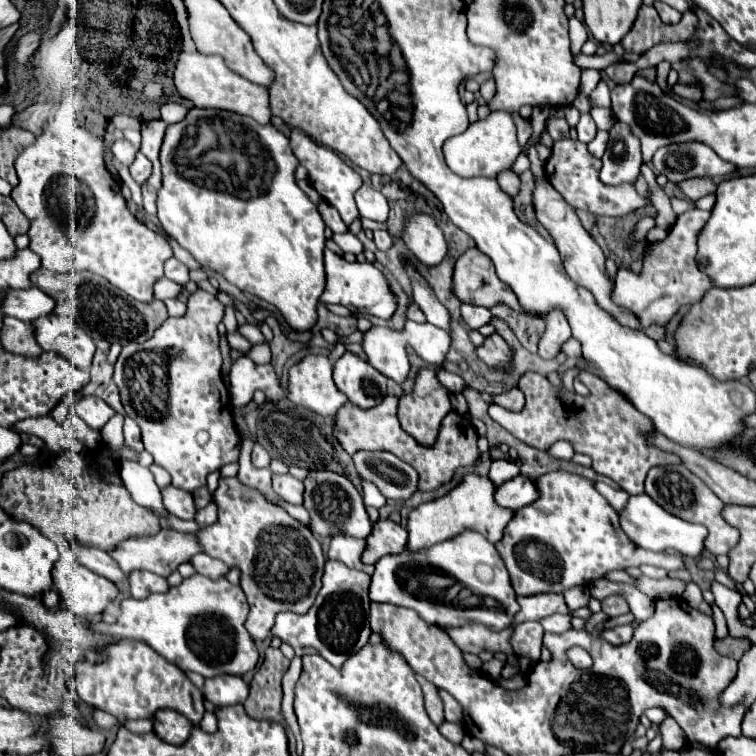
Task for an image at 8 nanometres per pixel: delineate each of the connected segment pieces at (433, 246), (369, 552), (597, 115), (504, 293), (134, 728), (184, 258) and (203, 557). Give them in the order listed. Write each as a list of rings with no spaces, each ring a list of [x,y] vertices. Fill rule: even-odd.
[[[413,214],[405,226],[403,240],[411,254],[427,266],[435,266],[443,260],[447,252],[447,242],[443,232],[437,228],[435,220],[425,214]]]
[[[393,520],[375,522],[375,530],[367,538],[365,552],[361,556],[363,564],[377,564],[379,558],[389,554],[401,554],[407,546],[407,530]]]
[[[593,106],[591,108],[591,116],[597,124],[599,130],[609,130],[615,122],[615,114],[611,112],[611,108],[603,108],[603,106]]]
[[[469,248],[457,258],[453,290],[459,296],[459,300],[467,304],[485,308],[505,304],[515,312],[527,314],[519,304],[515,292],[499,280],[491,266],[491,260],[483,252],[479,252],[479,248]]]
[[[129,720],[125,726],[127,726],[131,732],[145,734],[153,730],[153,720]]]
[[[165,236],[165,240],[171,244],[171,248],[173,248],[173,256],[177,258],[177,260],[181,260],[187,268],[191,268],[191,270],[201,270],[201,264],[185,250],[185,248],[181,248],[173,238],[169,238],[169,236]]]
[[[195,554],[191,558],[191,564],[195,566],[195,570],[199,574],[203,574],[207,578],[213,578],[213,580],[217,580],[219,576],[225,576],[227,570],[229,570],[227,564],[223,564],[221,560],[215,560],[215,558],[207,556],[207,554]]]

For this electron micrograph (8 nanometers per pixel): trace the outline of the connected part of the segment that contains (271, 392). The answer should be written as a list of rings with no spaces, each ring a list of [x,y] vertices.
[[[239,356],[229,372],[229,392],[234,408],[243,407],[253,398],[255,390],[263,390],[267,398],[273,402],[279,400],[279,396],[285,396],[285,392],[279,386],[279,380],[273,372],[271,364],[257,366],[251,358]]]

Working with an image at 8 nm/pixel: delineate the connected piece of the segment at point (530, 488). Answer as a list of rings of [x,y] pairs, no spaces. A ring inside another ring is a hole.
[[[517,476],[515,480],[509,480],[507,484],[501,484],[495,490],[495,504],[507,510],[517,512],[519,508],[531,504],[531,500],[537,498],[535,482],[527,480],[523,476]]]

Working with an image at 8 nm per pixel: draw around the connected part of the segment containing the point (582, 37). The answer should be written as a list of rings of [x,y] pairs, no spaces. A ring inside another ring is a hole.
[[[575,16],[569,18],[569,34],[571,34],[571,54],[577,58],[581,54],[583,44],[589,40],[589,34],[585,24],[579,22]]]

